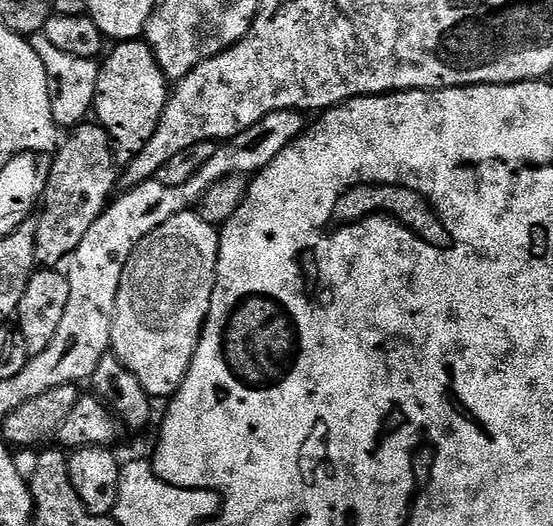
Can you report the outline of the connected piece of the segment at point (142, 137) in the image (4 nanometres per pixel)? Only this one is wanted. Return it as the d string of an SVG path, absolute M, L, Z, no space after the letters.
M147 40L122 41L111 49L100 61L94 117L107 131L117 158L131 159L150 143L170 96L170 82Z

